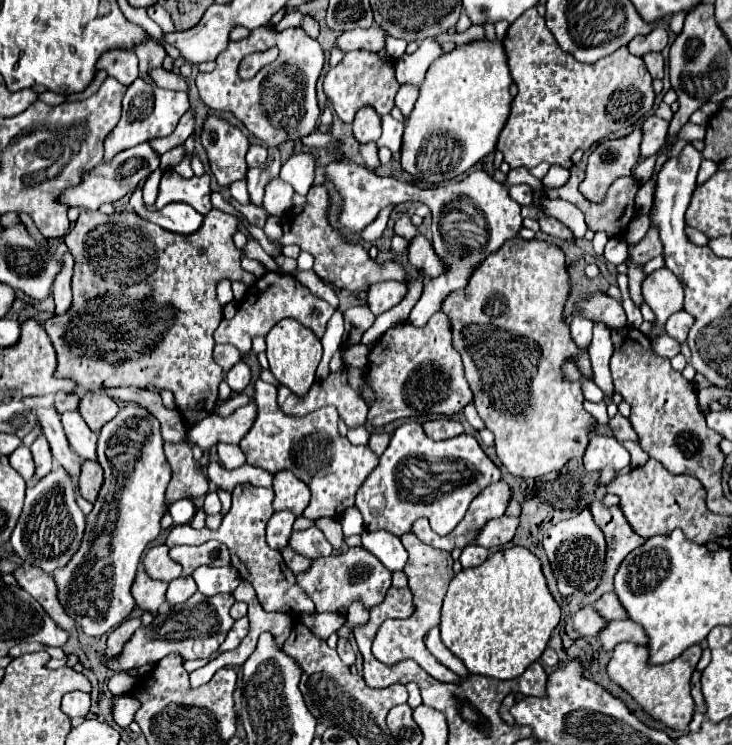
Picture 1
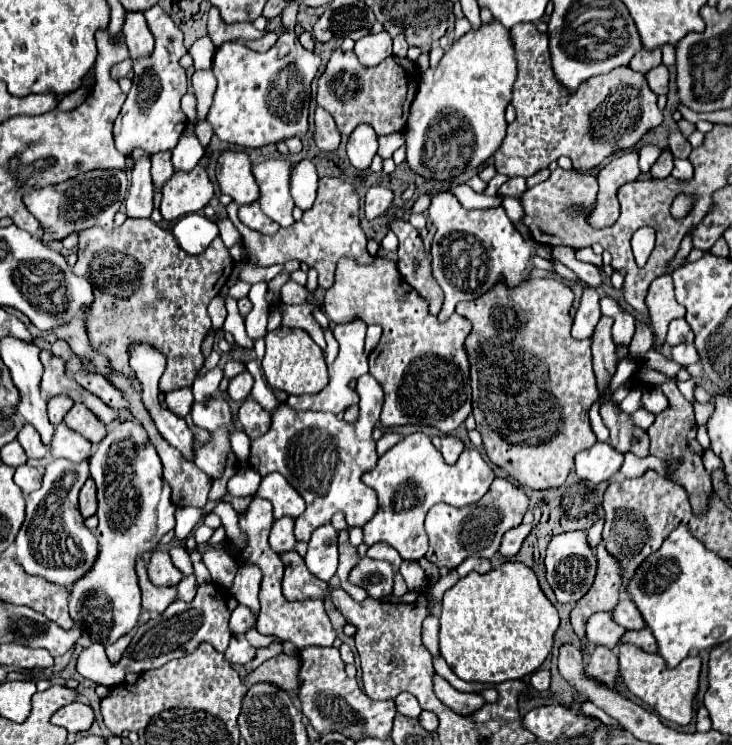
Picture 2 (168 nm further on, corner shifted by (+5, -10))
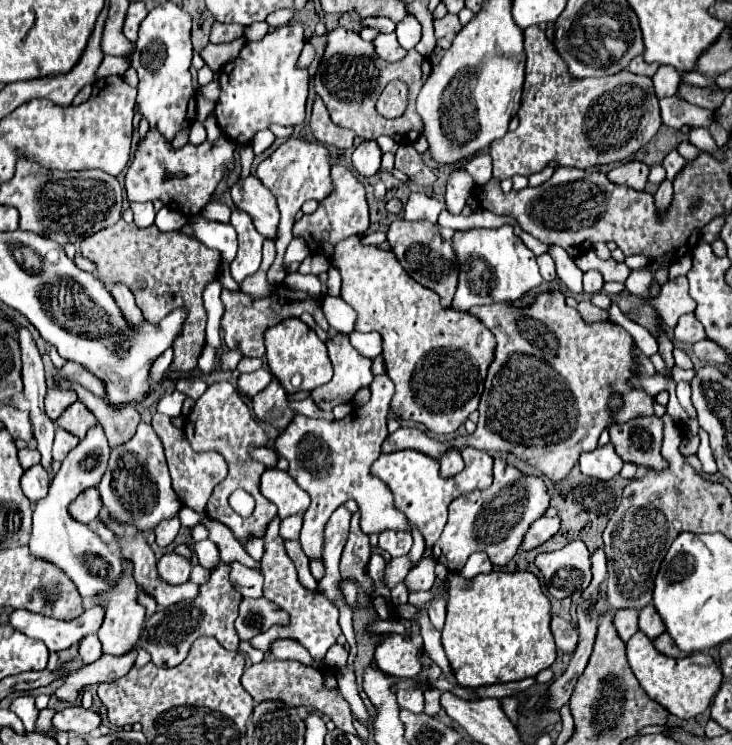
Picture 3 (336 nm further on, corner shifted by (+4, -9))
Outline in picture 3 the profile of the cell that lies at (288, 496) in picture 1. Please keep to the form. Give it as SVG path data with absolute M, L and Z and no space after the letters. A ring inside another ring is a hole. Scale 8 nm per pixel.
M267 468L261 474L261 494L277 506L279 518L303 514L309 508L309 494L283 470Z

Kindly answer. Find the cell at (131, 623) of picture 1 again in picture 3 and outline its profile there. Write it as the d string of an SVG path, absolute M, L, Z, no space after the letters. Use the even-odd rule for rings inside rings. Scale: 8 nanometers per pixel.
M129 650L127 654L121 654L121 656L105 654L97 662L73 670L67 676L65 684L55 694L59 700L73 702L85 686L93 686L93 684L101 684L101 682L113 682L113 680L119 680L121 676L125 676L133 668L135 658L137 658L137 650Z

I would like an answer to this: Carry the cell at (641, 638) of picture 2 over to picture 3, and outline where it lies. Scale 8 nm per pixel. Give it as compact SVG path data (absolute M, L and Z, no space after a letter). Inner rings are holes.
M667 632L659 634L659 636L653 640L653 646L655 646L655 648L661 652L661 654L665 654L665 656L671 656L671 658L685 656L685 654L681 654L681 650L677 650L677 646L673 646L673 640L669 638L669 634L667 634Z

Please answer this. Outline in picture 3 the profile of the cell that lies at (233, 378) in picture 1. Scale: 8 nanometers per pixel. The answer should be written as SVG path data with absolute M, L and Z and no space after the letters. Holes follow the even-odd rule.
M255 370L251 374L241 374L239 380L237 380L237 390L243 394L243 396L255 396L257 392L261 392L269 382L273 380L273 374L269 370Z

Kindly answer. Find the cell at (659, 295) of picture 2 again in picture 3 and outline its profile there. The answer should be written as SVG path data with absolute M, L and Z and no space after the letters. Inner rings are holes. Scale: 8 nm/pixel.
M677 276L673 280L669 280L665 286L661 286L659 294L653 296L651 304L647 304L647 306L651 306L659 314L659 318L665 326L673 328L677 324L679 316L695 310L695 302L687 290L689 290L687 278Z

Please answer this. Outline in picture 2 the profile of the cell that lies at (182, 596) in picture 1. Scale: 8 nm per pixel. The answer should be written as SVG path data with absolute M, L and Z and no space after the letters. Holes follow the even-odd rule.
M196 575L184 577L178 585L178 599L182 601L192 601L196 595Z

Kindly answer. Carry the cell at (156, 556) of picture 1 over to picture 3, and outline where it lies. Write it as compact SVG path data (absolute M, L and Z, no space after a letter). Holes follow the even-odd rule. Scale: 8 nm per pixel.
M167 552L157 562L157 570L167 584L185 584L191 574L191 562L175 552Z

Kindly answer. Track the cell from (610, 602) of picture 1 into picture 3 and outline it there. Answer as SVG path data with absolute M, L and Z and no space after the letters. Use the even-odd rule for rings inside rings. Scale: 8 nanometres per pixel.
M647 604L645 608L639 610L639 630L643 634L647 634L649 638L657 638L657 634L665 632L661 618L659 618L657 610L653 608L653 604Z

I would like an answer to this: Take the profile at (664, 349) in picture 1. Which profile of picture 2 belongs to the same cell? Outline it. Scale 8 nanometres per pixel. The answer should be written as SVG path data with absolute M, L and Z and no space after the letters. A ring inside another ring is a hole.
M690 343L690 345L676 345L676 347L672 347L672 359L676 363L680 363L682 367L686 367L686 365L698 363L700 355L698 355L694 343Z

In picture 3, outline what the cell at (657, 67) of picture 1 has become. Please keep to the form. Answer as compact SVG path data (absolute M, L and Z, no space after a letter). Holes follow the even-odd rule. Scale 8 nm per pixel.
M659 66L659 70L653 76L653 82L655 82L655 94L659 98L667 98L677 94L681 78L673 66Z

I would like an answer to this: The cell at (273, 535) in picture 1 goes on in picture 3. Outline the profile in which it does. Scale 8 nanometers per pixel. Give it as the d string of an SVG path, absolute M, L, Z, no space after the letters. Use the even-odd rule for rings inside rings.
M297 514L297 516L289 516L289 518L281 520L279 536L281 536L283 540L299 540L301 522L303 522L303 516L301 516L301 514Z

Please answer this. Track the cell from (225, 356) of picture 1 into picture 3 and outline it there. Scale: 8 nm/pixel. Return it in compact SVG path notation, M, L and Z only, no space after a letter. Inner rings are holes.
M241 358L241 362L237 364L237 370L239 370L241 374L245 374L245 372L255 372L255 370L261 368L261 366L263 366L261 358Z

